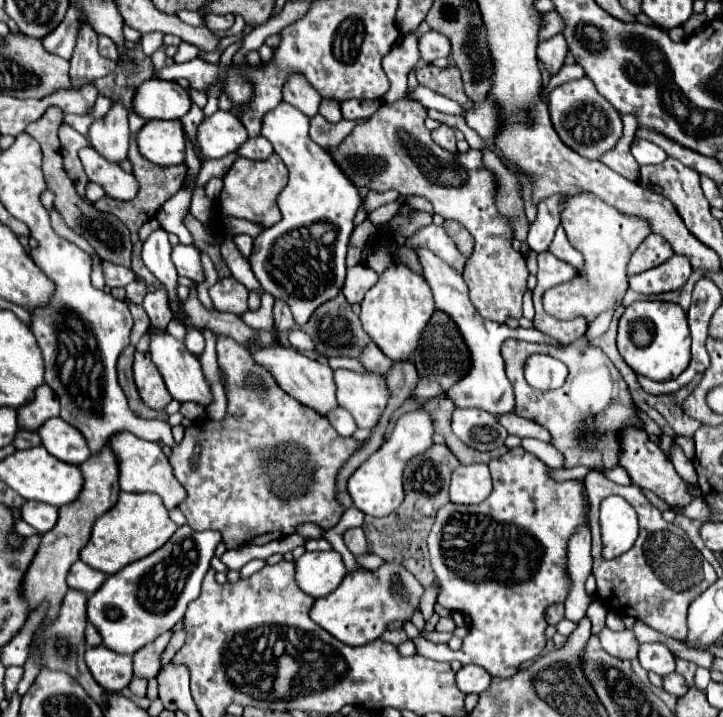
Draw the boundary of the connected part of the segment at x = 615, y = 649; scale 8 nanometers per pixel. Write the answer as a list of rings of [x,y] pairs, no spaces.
[[[605,627],[599,633],[599,641],[607,649],[609,655],[615,655],[619,659],[635,659],[637,657],[639,643],[635,641],[633,631],[629,631],[629,629],[625,629],[625,631],[611,631],[609,627]]]

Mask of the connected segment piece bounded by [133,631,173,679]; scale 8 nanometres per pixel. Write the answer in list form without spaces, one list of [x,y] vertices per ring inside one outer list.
[[[171,631],[163,633],[159,639],[155,639],[153,643],[149,643],[147,647],[139,649],[139,653],[133,655],[133,671],[135,677],[143,677],[143,679],[151,679],[157,677],[159,669],[161,669],[161,655],[171,639]]]

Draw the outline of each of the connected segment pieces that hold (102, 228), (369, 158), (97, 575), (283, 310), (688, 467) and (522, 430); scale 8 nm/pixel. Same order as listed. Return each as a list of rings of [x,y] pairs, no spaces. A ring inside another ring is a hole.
[[[49,109],[39,121],[35,121],[35,123],[31,123],[27,127],[27,133],[33,135],[39,141],[39,145],[41,145],[41,151],[43,151],[43,173],[45,173],[45,181],[49,185],[49,191],[55,193],[55,207],[61,213],[61,217],[65,219],[65,223],[75,233],[85,237],[101,259],[107,259],[107,261],[123,265],[123,267],[131,267],[131,239],[129,239],[127,227],[123,223],[119,223],[119,219],[115,219],[115,215],[107,215],[107,213],[95,211],[95,207],[87,199],[81,199],[75,193],[73,181],[69,179],[69,175],[67,175],[65,167],[63,167],[61,145],[59,145],[59,137],[57,137],[61,119],[63,119],[63,113],[59,109],[53,109],[53,111]]]
[[[409,99],[383,103],[365,123],[355,125],[349,137],[335,149],[329,149],[343,173],[361,189],[389,191],[395,189],[403,197],[423,195],[443,219],[459,221],[473,237],[475,251],[465,263],[463,279],[469,287],[469,299],[483,319],[505,323],[509,317],[521,319],[521,299],[527,289],[525,257],[511,247],[513,227],[507,217],[497,211],[495,173],[483,165],[483,153],[469,149],[467,153],[449,153],[441,149],[425,127],[427,109]]]
[[[77,561],[77,563],[73,563],[73,567],[69,571],[67,583],[71,589],[79,589],[79,591],[85,591],[87,595],[91,595],[103,585],[105,579],[107,579],[107,575],[103,571],[97,571],[93,567],[89,567],[87,563]]]
[[[279,299],[275,301],[275,307],[273,307],[273,319],[277,323],[277,333],[279,331],[289,331],[295,327],[295,321],[293,321],[293,315],[287,307],[287,303],[279,303]]]
[[[674,443],[671,447],[671,462],[675,465],[677,473],[686,481],[696,484],[698,481],[697,473],[693,467],[693,463],[689,460],[682,449]]]
[[[501,415],[497,419],[501,419],[501,423],[509,431],[509,435],[517,435],[517,437],[537,437],[537,439],[547,441],[547,443],[551,441],[549,431],[545,427],[529,421],[529,419],[523,419],[519,415],[511,415],[511,417],[509,415]]]

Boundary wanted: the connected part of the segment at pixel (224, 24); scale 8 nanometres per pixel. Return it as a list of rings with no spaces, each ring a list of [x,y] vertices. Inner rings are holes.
[[[229,13],[229,15],[205,15],[205,19],[207,19],[207,27],[211,29],[211,31],[215,31],[215,29],[229,29],[231,25],[233,25],[233,21],[235,21],[235,15],[233,13]]]

